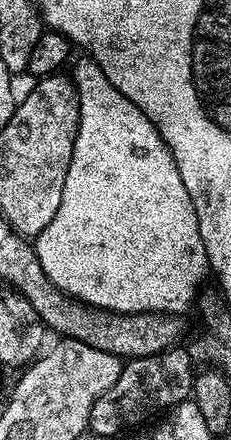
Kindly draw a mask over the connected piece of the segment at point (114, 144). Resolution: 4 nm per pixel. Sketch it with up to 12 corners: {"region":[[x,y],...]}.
{"region":[[71,72],[63,201],[35,236],[64,295],[181,315],[209,271],[155,125]]}

